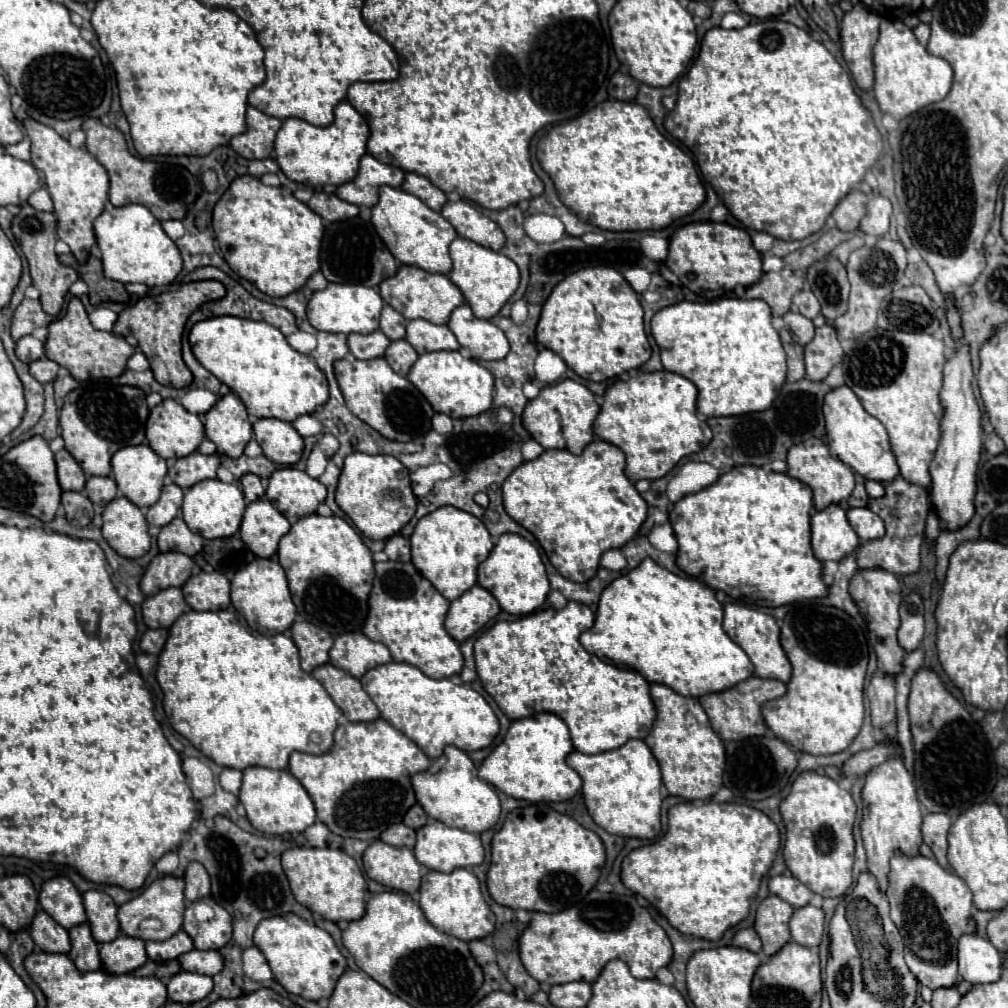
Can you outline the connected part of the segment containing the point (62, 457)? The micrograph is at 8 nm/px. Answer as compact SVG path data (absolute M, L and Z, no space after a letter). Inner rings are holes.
M60 450L54 454L54 460L56 460L56 474L58 474L60 488L82 492L86 486L86 476L84 476L82 468L78 466L78 462L70 456L70 452Z

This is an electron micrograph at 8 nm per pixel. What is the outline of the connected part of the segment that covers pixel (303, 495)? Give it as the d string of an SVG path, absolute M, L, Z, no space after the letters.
M278 468L268 480L266 498L278 506L290 522L314 514L326 498L326 486L296 468Z

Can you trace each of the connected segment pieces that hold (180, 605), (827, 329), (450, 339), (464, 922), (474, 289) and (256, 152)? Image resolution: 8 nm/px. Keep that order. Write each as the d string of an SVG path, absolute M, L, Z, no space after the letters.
M166 588L154 596L146 596L142 602L142 616L148 628L170 628L178 616L186 610L186 602L180 588Z
M830 324L816 328L812 342L804 346L804 362L806 362L806 378L812 382L820 382L828 376L828 372L840 364L844 358L844 350L836 338L836 330Z
M422 318L408 322L406 340L414 346L418 354L426 354L434 350L460 350L456 336L450 332L446 324L438 326Z
M458 868L450 874L444 872L434 872L430 870L420 884L418 890L418 904L424 912L424 916L428 918L428 922L438 928L444 934L450 934L458 940L470 942L470 940L478 940L488 936L494 930L494 914L488 908L488 904L482 898L480 892L480 882L478 878L466 870L466 868Z
M456 238L450 244L450 256L454 262L450 280L462 290L464 300L472 308L474 316L486 318L486 320L494 318L518 288L518 282L520 282L518 266L508 256L494 252L490 248L484 248L484 246L476 244L472 240L466 240L466 238Z
M254 106L246 110L246 132L230 140L230 146L246 160L268 158L274 150L274 138L280 130L282 120L272 118Z

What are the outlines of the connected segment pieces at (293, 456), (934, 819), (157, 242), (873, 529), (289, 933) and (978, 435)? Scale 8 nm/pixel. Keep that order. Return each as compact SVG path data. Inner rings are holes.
M262 418L254 422L252 430L254 438L264 450L264 456L270 458L272 462L292 466L300 460L304 440L290 422L278 418Z
M926 814L922 820L922 838L924 842L932 848L936 860L948 868L948 860L946 860L946 850L948 850L948 830L952 826L952 820L946 814Z
M128 204L122 208L104 210L94 220L96 244L102 252L102 266L106 278L126 282L140 282L146 286L164 286L174 282L182 270L182 256L176 244L166 236L150 210L142 204Z
M850 508L846 512L846 518L862 544L884 536L884 522L878 518L878 514L874 514L868 508Z
M284 914L274 918L264 918L254 932L254 946L266 956L274 980L290 994L302 996L306 1000L330 998L336 980L346 970L346 958L336 948L332 936L296 914Z
M962 344L950 350L944 370L942 370L942 390L940 404L944 414L940 418L940 444L930 464L932 474L932 490L930 502L938 516L946 522L948 530L962 528L974 516L974 494L976 494L976 466L982 450L982 426L980 426L980 408L972 392L972 362L970 362L970 346Z

